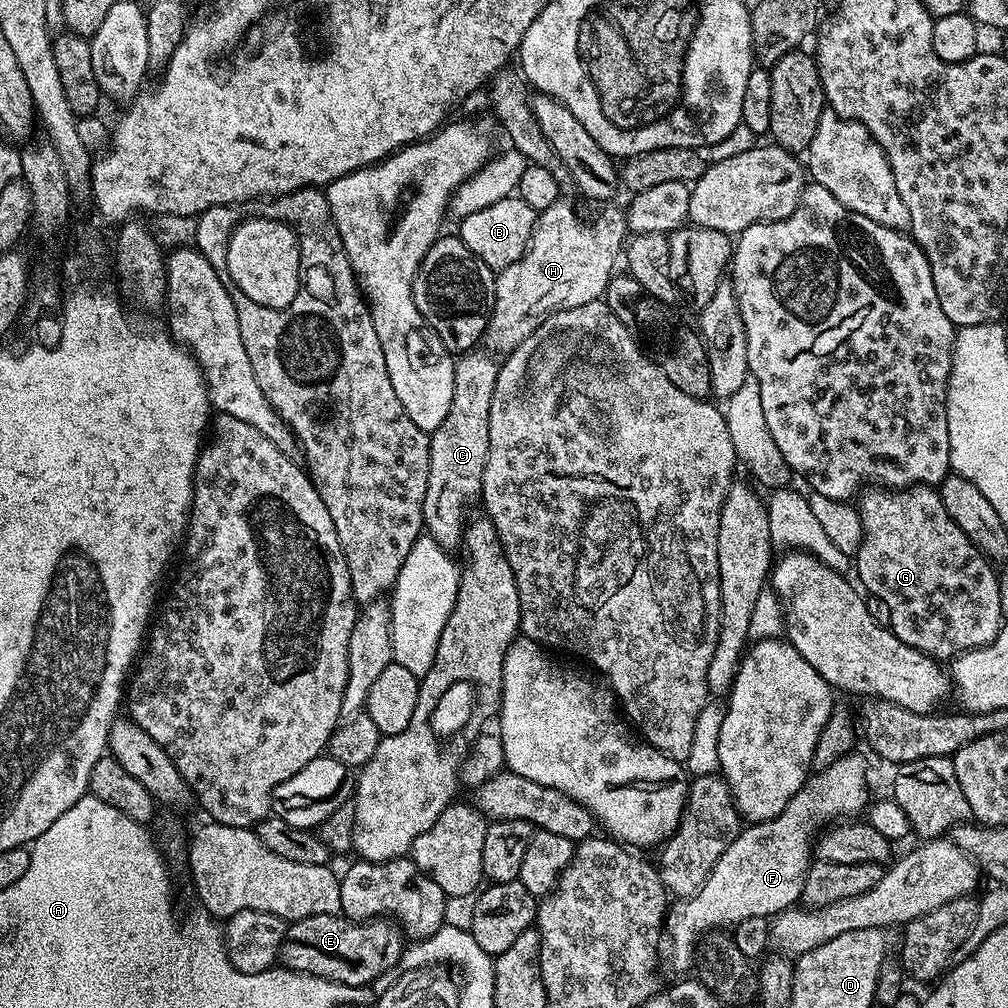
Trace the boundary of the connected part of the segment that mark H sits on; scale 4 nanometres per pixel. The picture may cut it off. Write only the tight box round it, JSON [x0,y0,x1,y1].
[483,198,626,354]

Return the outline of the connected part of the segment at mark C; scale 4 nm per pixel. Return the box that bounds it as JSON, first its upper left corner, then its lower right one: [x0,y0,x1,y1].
[422,350,497,550]

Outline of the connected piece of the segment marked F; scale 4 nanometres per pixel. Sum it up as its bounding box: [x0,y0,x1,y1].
[666,754,868,974]

